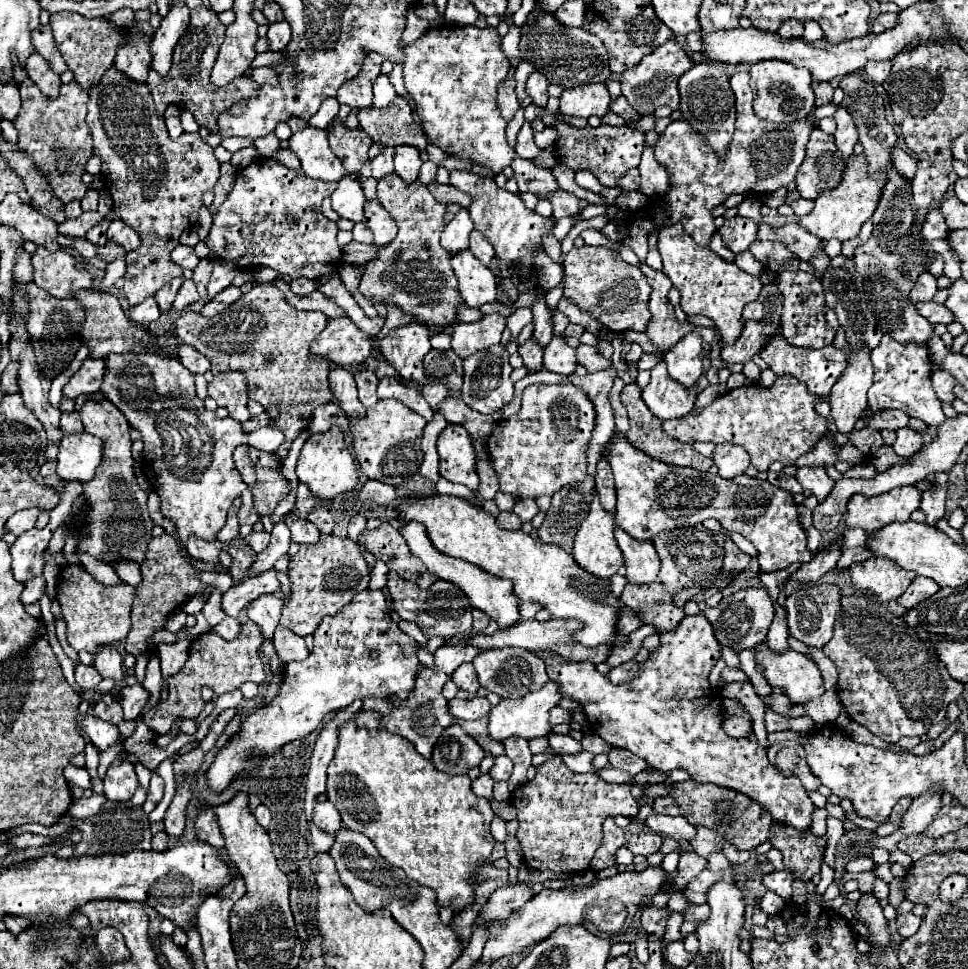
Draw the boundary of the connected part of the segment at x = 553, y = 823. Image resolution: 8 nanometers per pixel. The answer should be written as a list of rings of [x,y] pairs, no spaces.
[[[560,755],[550,757],[536,767],[536,777],[512,793],[512,805],[518,811],[520,841],[526,865],[532,869],[550,869],[556,873],[586,871],[602,841],[602,823],[608,817],[636,817],[638,803],[626,783],[606,783],[596,773],[570,771]]]

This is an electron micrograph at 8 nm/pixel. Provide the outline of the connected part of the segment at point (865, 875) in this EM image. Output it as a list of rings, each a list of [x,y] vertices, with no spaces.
[[[846,872],[842,877],[842,881],[847,882],[849,880],[856,879],[860,886],[860,891],[862,893],[873,894],[875,878],[876,876],[873,872],[860,872],[860,873]]]

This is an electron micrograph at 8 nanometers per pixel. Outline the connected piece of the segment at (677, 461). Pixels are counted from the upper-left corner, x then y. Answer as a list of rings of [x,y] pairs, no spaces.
[[[629,384],[622,389],[622,395],[620,395],[620,401],[622,405],[628,409],[628,417],[630,417],[630,429],[626,433],[626,439],[630,445],[634,445],[636,449],[644,451],[648,457],[656,459],[656,461],[662,461],[662,463],[668,463],[668,465],[678,465],[678,467],[692,467],[692,469],[698,469],[698,471],[708,471],[712,467],[712,459],[706,459],[704,455],[700,455],[696,449],[694,449],[694,443],[682,443],[674,437],[670,437],[664,429],[662,429],[662,419],[656,419],[646,403],[642,401],[641,391],[634,391],[634,384]]]

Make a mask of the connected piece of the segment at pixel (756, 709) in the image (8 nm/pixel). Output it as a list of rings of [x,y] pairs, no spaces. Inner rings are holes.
[[[750,681],[728,683],[728,685],[724,685],[724,697],[738,699],[738,701],[752,713],[756,743],[762,745],[762,747],[768,747],[768,739],[766,739],[768,731],[766,731],[766,727],[764,727],[764,711],[766,711],[766,705],[764,705],[764,701],[756,695],[752,683],[750,683]]]

